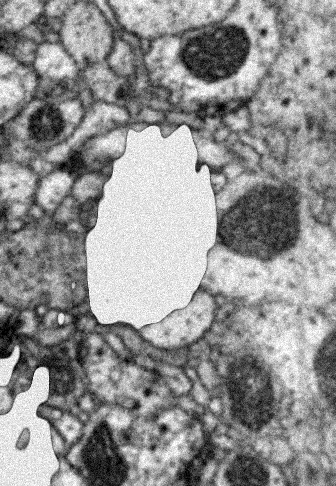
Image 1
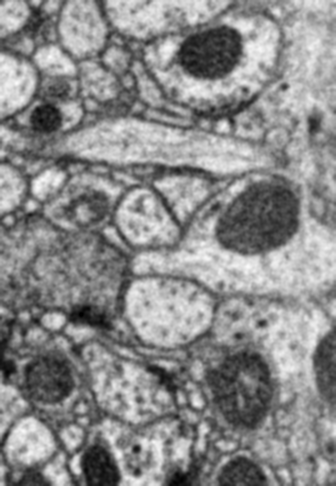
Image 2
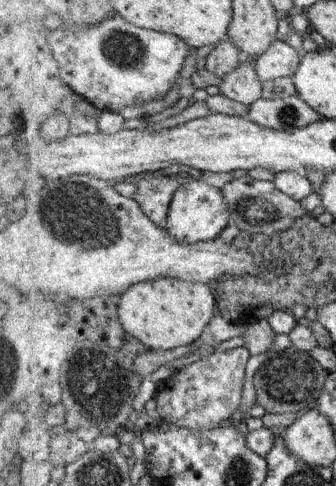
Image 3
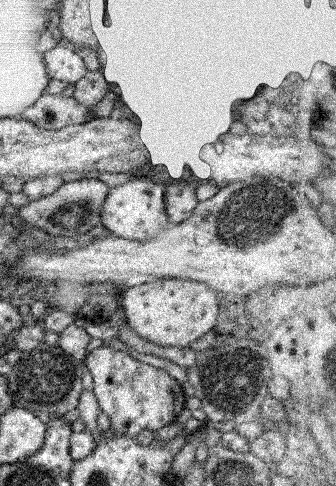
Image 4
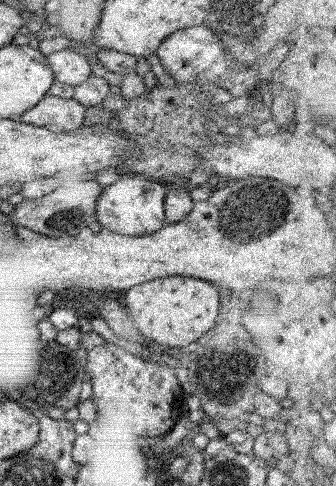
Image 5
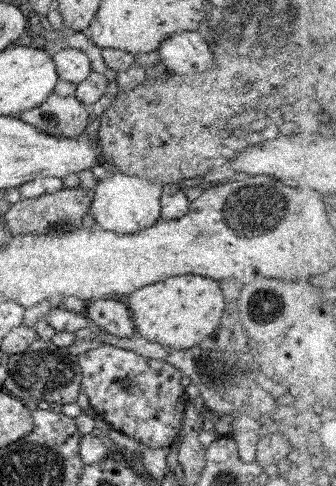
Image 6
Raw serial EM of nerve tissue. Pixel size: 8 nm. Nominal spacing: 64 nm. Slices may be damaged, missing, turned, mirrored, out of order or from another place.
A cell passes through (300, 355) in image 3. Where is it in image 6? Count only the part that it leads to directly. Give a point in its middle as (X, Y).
(46, 372)

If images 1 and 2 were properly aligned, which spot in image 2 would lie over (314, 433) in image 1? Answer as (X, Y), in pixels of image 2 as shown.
(313, 433)

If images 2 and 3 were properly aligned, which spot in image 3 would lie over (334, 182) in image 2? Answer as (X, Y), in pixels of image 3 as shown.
(1, 182)

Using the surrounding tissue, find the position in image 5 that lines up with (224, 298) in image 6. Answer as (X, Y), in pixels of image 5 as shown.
(221, 298)

